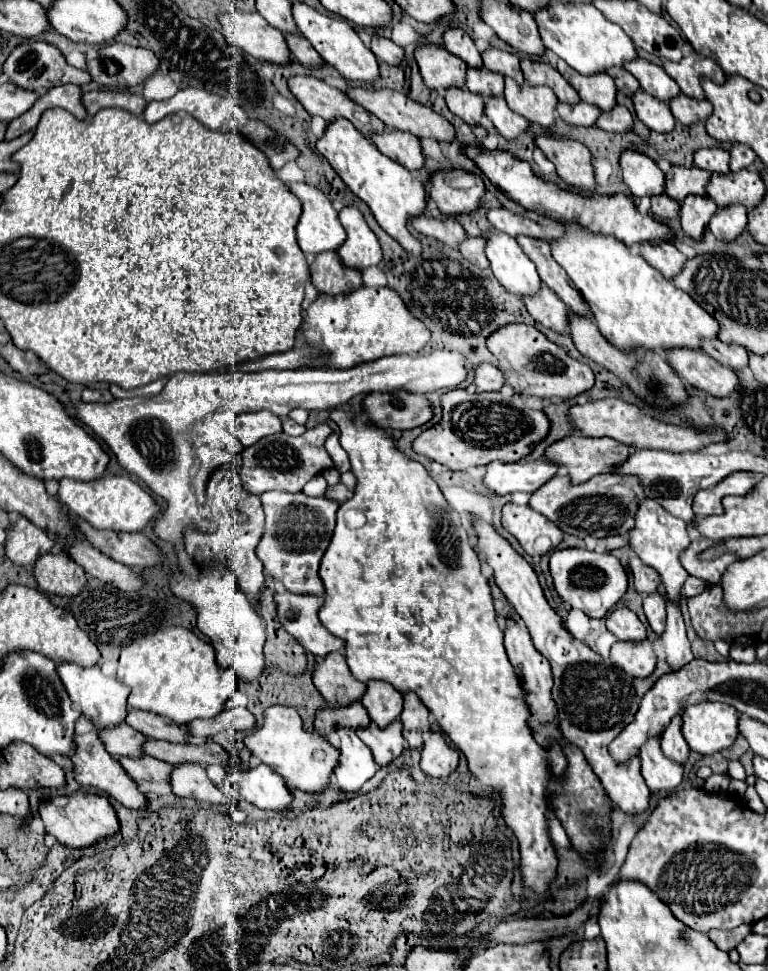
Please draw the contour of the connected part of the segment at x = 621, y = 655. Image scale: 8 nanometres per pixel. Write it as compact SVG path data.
M616 641L610 649L610 661L634 677L648 677L656 667L656 653L652 641Z

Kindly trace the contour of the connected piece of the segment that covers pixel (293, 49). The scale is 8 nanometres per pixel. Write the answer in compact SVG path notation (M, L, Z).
M288 33L288 35L284 35L284 37L286 37L286 43L288 43L290 53L292 53L304 67L316 69L316 67L320 67L320 65L324 63L322 57L316 53L316 49L310 45L310 41L304 39L302 35L298 35L298 33Z

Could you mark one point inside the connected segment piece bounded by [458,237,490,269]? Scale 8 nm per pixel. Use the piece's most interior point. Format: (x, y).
(471, 248)

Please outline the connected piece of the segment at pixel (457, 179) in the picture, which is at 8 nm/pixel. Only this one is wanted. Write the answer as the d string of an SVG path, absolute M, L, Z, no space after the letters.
M450 169L434 171L426 191L444 215L458 215L476 209L486 187L480 175L468 173L464 169Z

